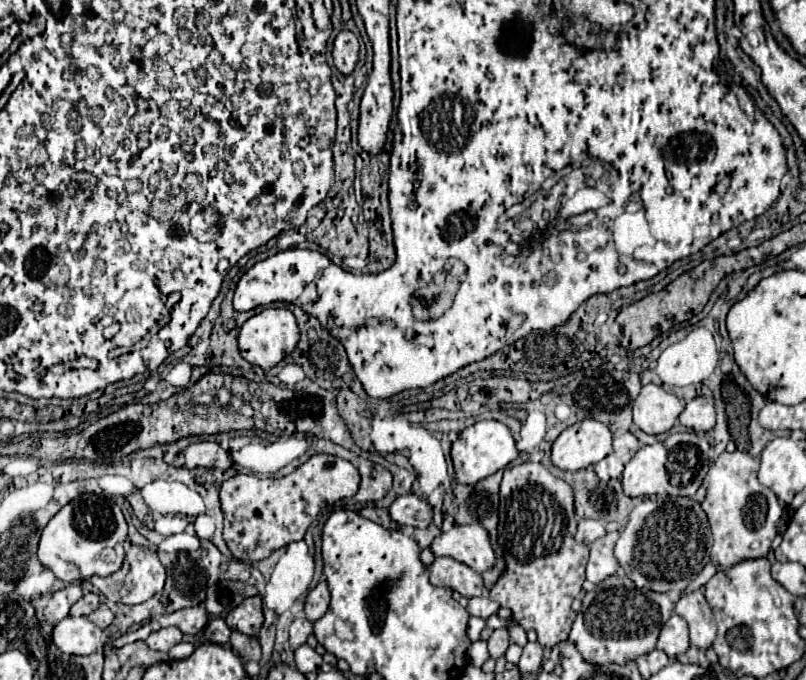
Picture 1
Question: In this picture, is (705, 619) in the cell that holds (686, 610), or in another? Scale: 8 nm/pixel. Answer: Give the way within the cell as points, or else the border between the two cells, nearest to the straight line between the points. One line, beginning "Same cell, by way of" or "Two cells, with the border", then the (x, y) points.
Same cell, by way of (695, 613)

